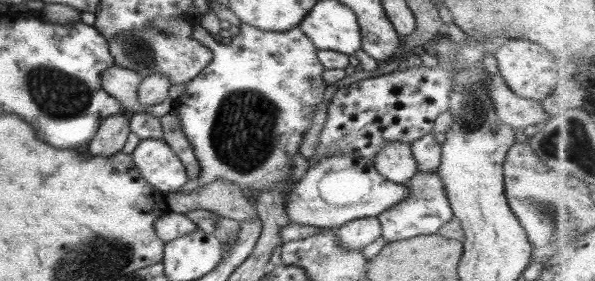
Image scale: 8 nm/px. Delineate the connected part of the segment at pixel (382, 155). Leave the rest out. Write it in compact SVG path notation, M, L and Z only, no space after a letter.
M397 141L383 143L373 156L372 166L385 180L401 185L417 172L410 146Z

